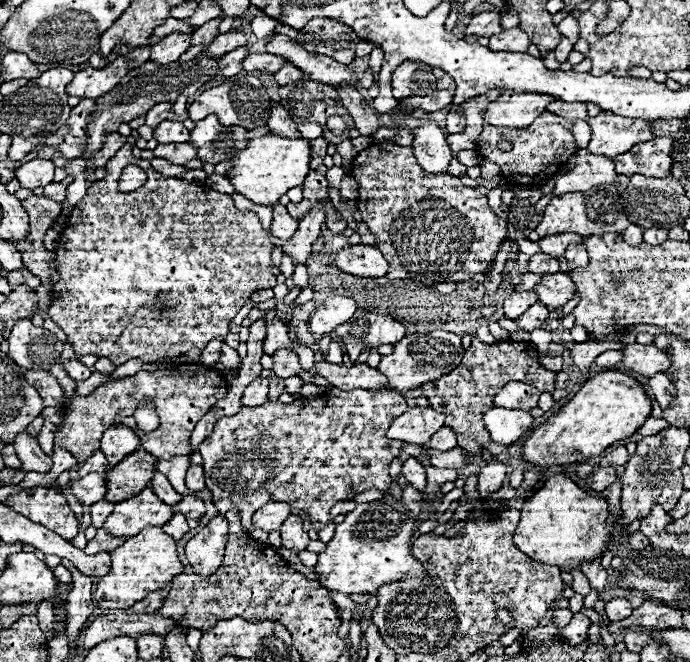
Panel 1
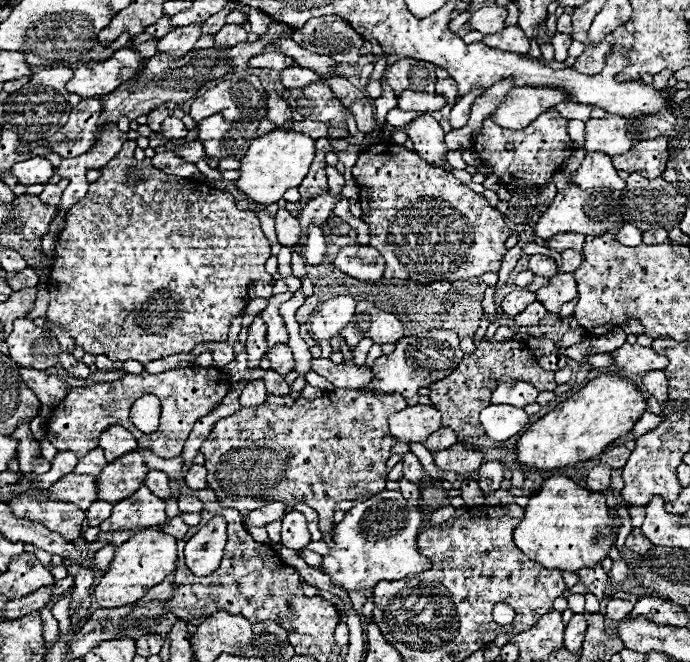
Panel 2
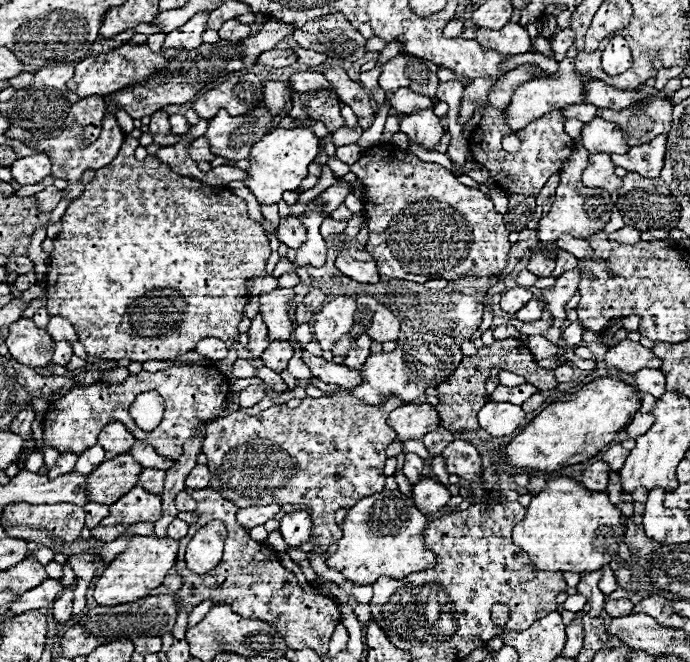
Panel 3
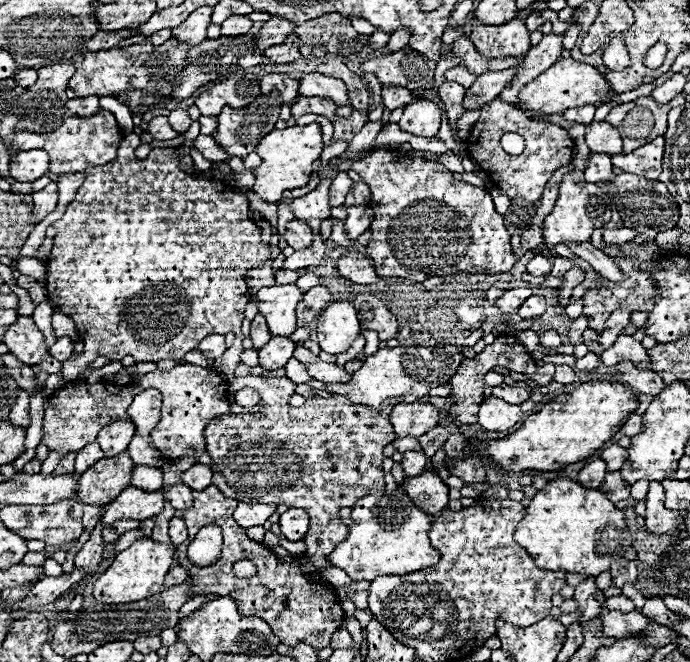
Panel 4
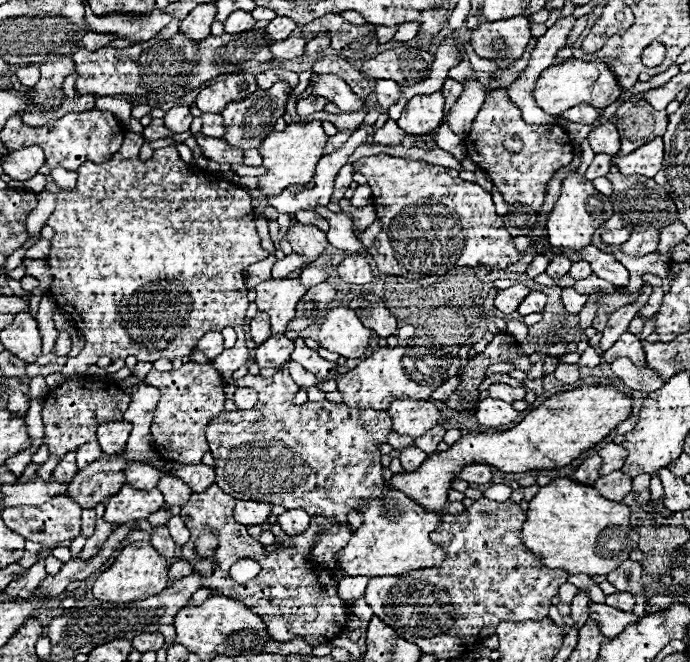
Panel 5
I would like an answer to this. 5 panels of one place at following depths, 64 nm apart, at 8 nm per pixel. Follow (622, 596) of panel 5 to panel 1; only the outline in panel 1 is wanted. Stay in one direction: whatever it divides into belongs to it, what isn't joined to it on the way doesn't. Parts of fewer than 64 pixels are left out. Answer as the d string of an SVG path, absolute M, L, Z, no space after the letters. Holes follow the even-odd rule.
M612 598L606 602L606 618L612 622L620 622L632 614L632 606L626 598Z

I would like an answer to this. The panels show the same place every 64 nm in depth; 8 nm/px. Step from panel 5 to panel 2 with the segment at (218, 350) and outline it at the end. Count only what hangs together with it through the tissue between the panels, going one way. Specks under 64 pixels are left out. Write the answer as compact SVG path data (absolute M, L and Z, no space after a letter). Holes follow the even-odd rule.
M204 342L204 344L198 344L198 346L194 346L192 354L198 356L198 354L202 354L206 350L210 350L212 356L214 356L214 368L224 368L226 364L230 364L236 358L236 352L228 342Z

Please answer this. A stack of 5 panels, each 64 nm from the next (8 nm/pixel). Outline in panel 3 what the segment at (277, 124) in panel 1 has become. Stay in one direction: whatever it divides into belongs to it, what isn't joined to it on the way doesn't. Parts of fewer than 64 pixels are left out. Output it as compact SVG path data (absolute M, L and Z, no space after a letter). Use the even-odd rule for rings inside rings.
M266 82L264 84L264 102L272 116L280 116L282 112L288 114L288 110L290 110L284 90L288 90L286 82Z

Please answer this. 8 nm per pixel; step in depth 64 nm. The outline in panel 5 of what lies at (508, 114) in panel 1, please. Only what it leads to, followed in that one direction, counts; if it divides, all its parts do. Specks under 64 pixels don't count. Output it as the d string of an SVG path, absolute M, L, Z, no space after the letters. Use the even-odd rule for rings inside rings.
M576 58L554 64L548 70L544 70L544 74L540 74L540 78L536 80L534 90L532 90L536 104L542 110L546 110L548 114L562 114L564 110L568 110L576 104L584 104L584 102L588 102L596 108L606 108L620 94L622 94L622 90L618 88L616 78L612 76L610 68L604 62L582 62Z

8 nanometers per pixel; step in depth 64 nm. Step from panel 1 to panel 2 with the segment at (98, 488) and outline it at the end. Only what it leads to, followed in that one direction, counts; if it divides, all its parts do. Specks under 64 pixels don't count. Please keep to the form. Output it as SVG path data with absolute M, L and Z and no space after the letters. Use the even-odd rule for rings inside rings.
M66 474L56 484L52 484L48 492L52 492L56 500L76 504L80 510L88 510L88 506L98 500L96 476L88 476L88 474L82 474L82 476Z

